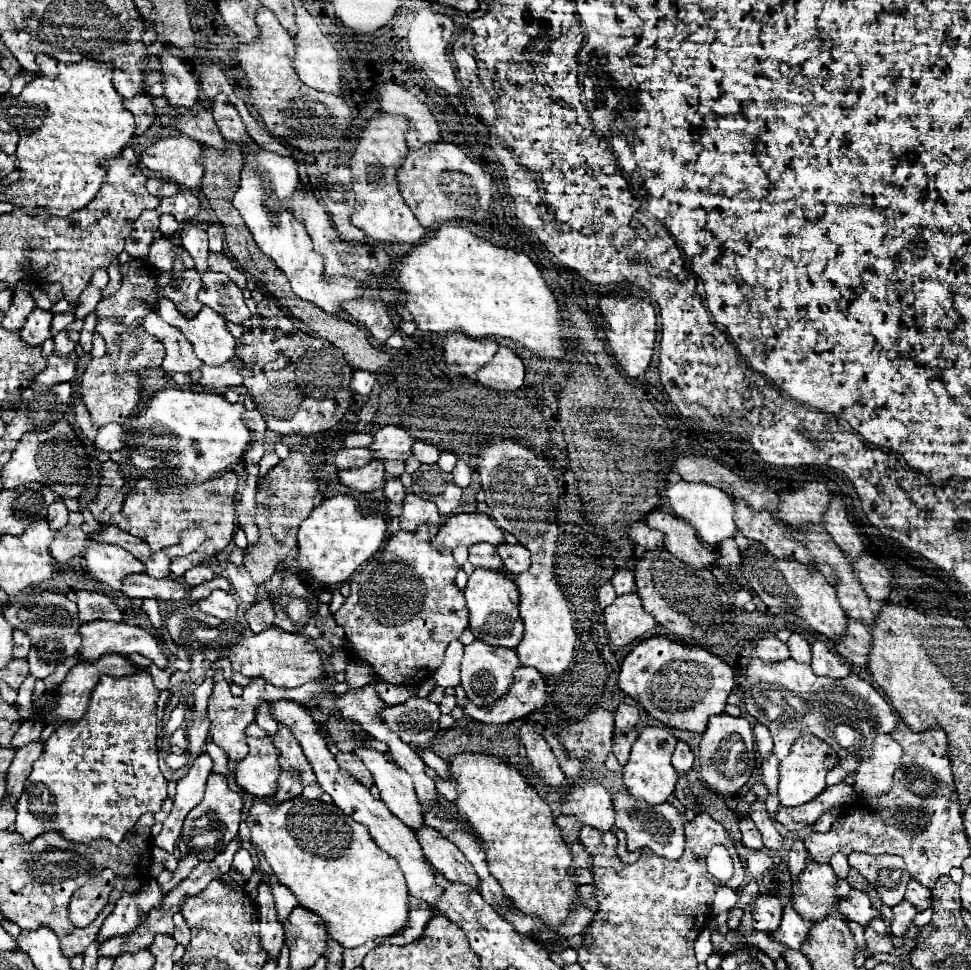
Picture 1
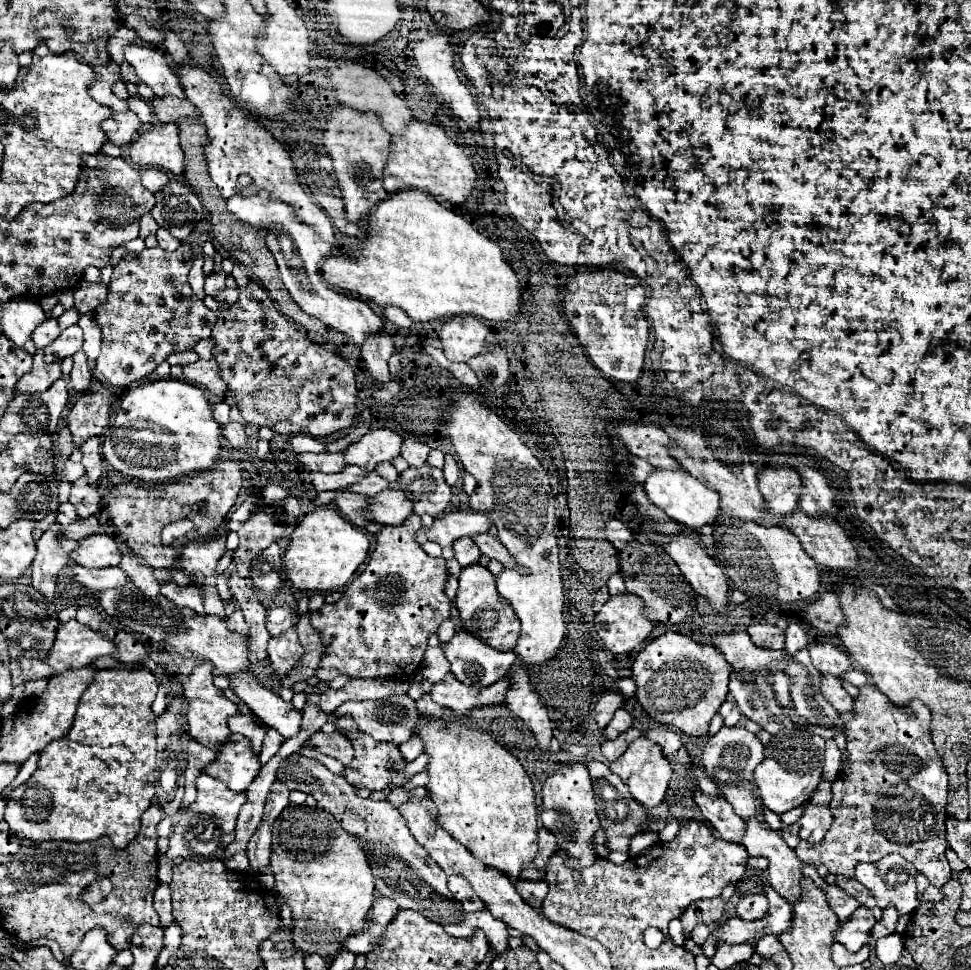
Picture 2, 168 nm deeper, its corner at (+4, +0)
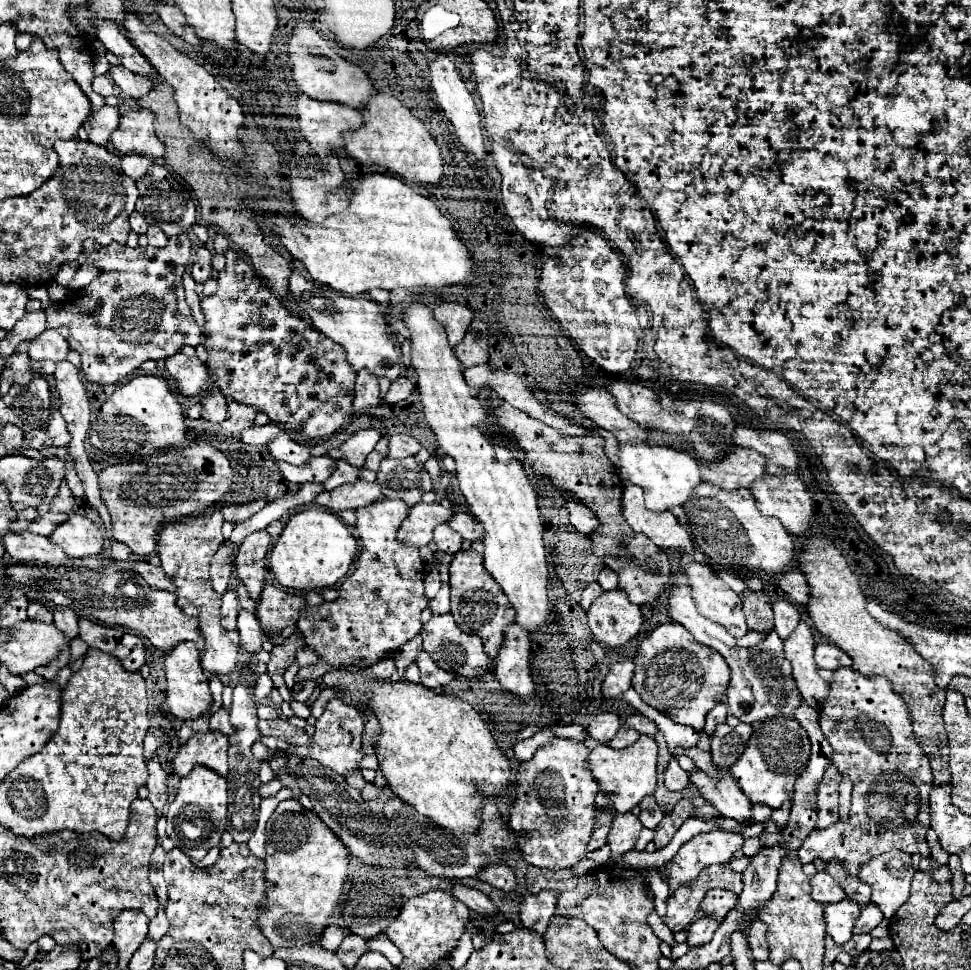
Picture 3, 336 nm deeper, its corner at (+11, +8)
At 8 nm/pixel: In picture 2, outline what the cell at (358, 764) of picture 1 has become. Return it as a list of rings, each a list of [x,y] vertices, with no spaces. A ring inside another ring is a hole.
[[[319,731],[319,733],[315,733],[315,735],[311,737],[311,743],[313,743],[323,755],[329,755],[329,757],[341,761],[343,765],[349,765],[349,763],[353,761],[353,757],[355,757],[355,751],[353,751],[351,741],[347,741],[347,737],[337,735],[337,733],[325,735],[325,733]]]

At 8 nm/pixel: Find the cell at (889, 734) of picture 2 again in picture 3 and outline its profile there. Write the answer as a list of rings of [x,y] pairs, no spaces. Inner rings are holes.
[[[850,667],[836,669],[828,685],[830,693],[820,709],[820,727],[832,745],[830,761],[854,783],[852,807],[848,821],[838,821],[824,831],[814,829],[808,835],[798,849],[800,861],[838,859],[850,875],[858,875],[868,859],[884,851],[898,849],[928,857],[926,829],[930,827],[928,795],[932,789],[932,769],[912,735],[904,699],[892,691],[886,677],[864,677]]]

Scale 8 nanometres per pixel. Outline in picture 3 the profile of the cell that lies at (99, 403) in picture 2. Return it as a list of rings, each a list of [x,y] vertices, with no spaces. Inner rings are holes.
[[[52,417],[52,421],[46,427],[46,447],[66,447],[70,443],[70,435],[66,431],[66,423],[62,417]]]

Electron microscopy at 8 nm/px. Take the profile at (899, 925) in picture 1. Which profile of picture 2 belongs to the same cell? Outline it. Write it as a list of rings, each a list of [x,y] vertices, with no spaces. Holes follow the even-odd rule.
[[[895,907],[883,909],[883,917],[875,923],[875,927],[871,929],[871,935],[873,935],[875,939],[881,939],[881,937],[887,937],[887,935],[895,933],[897,919],[899,919],[899,913],[897,913]]]

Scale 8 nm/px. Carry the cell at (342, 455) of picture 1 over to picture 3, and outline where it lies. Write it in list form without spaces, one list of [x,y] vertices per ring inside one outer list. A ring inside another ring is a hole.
[[[276,435],[266,443],[266,451],[276,461],[286,461],[292,465],[304,465],[310,459],[310,449],[306,445],[296,443],[288,435]]]

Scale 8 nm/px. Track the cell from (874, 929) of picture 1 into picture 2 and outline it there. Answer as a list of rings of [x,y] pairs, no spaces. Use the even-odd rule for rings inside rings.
[[[867,907],[857,909],[847,923],[839,925],[839,931],[835,933],[835,941],[843,943],[849,951],[859,951],[863,945],[867,945],[871,929],[875,925],[875,917]]]

